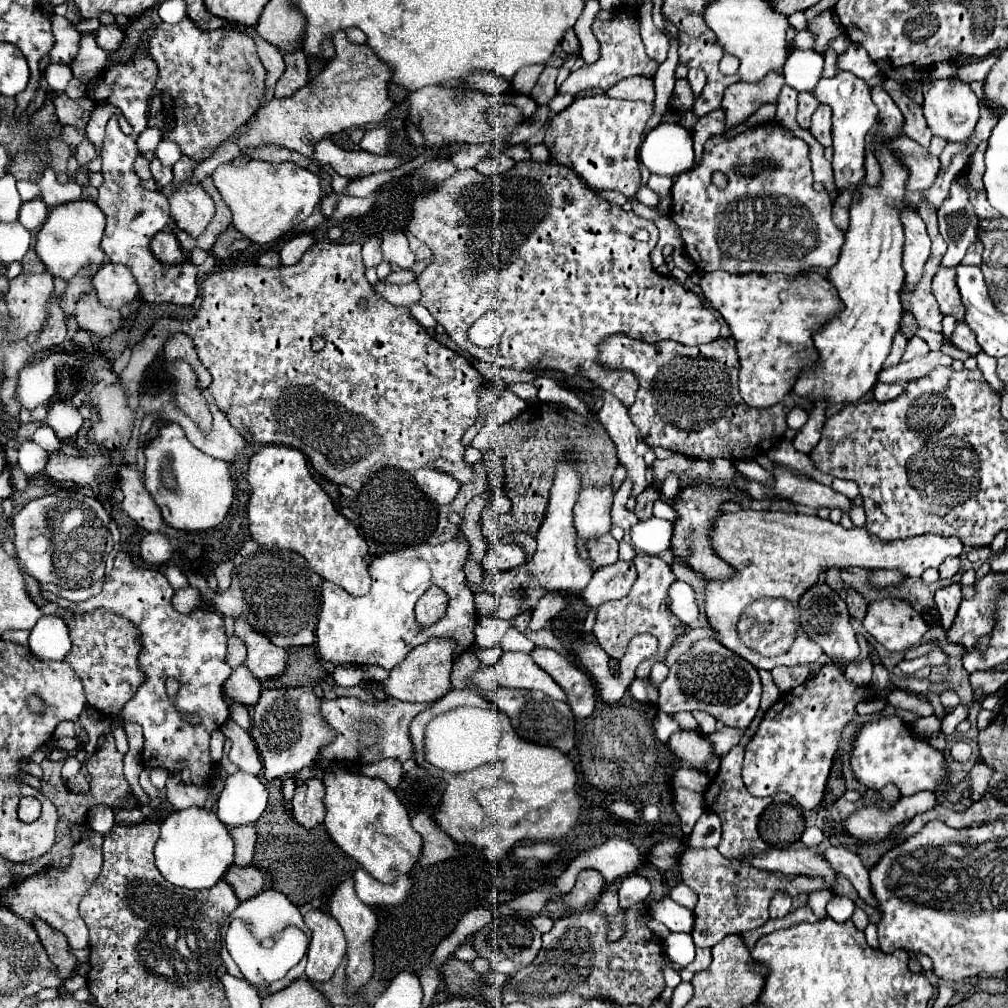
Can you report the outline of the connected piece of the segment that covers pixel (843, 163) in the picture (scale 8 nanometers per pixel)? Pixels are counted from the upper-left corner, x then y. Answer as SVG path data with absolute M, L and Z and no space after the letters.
M839 71L831 79L821 79L815 87L815 95L821 103L833 109L833 175L837 189L857 185L865 177L865 135L877 123L877 107L871 101L871 85L853 75L851 71Z

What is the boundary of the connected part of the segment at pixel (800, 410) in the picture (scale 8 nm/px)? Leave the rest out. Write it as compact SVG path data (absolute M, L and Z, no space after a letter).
M795 405L795 407L789 411L789 415L787 415L787 425L789 425L789 429L793 429L793 431L799 431L799 429L805 425L805 421L807 421L807 411L805 411L805 407L801 407L801 405Z

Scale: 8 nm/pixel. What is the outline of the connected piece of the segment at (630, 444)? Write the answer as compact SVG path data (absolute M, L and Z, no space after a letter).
M611 391L603 393L603 407L599 409L599 419L603 427L607 429L609 437L613 439L617 447L619 461L627 467L627 473L633 479L633 495L637 497L645 489L645 461L643 455L647 451L654 451L659 459L672 456L672 451L661 447L649 447L637 437L637 427L631 423L631 417L627 413L627 407L619 397L615 397Z

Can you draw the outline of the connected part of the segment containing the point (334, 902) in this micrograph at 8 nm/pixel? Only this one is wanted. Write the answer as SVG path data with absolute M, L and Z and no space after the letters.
M351 879L341 881L341 885L335 889L333 897L329 899L329 913L339 921L343 927L343 933L347 937L347 991L353 993L359 987L367 985L367 981L373 975L373 939L377 933L377 917L369 905L365 905L357 893L355 893L355 883Z

